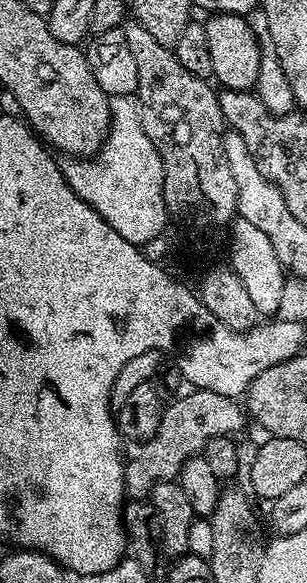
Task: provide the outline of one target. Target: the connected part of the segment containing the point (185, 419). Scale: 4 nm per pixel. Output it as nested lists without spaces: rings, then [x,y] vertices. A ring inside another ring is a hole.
[[[190,390],[190,395],[181,393],[172,400],[173,403],[164,408],[159,421],[159,429],[153,439],[140,444],[137,456],[125,465],[125,490],[130,496],[148,496],[157,483],[168,483],[180,476],[183,465],[188,459],[196,459],[202,454],[207,441],[220,435],[236,436],[236,431],[247,420],[246,412],[237,399],[229,399],[226,395]]]

